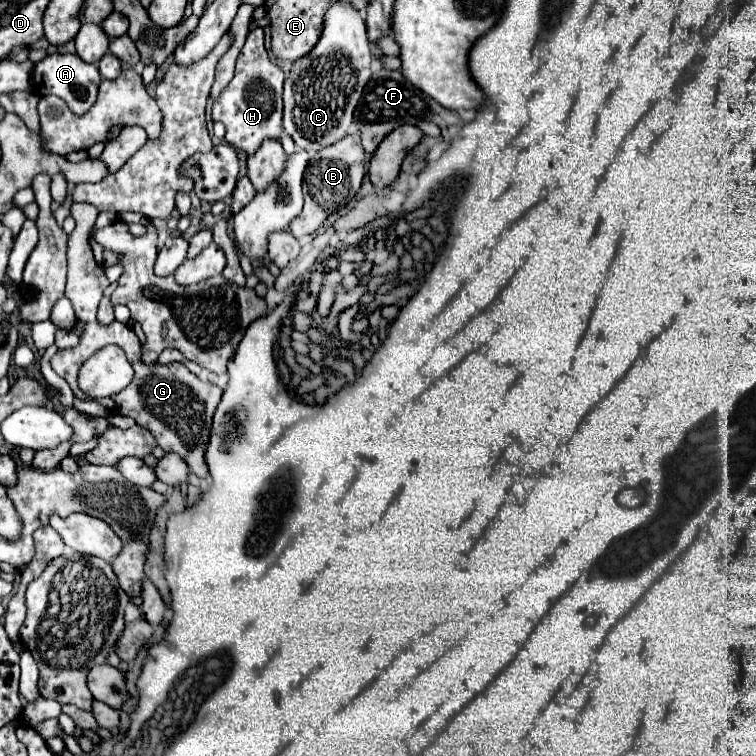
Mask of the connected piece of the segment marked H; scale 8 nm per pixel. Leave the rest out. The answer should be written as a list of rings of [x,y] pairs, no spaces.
[[[257,26],[255,30],[249,30],[247,42],[237,58],[235,66],[235,78],[229,82],[229,86],[221,92],[219,100],[213,102],[213,120],[219,120],[225,124],[227,134],[225,142],[245,152],[245,156],[253,156],[265,138],[281,138],[283,124],[283,70],[269,60],[269,54],[263,44],[263,30]]]

